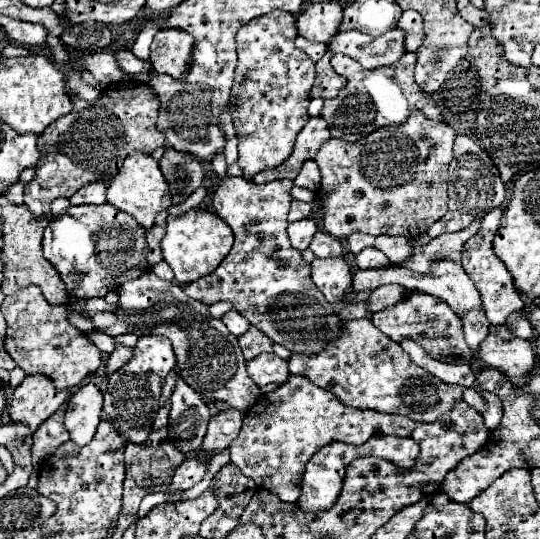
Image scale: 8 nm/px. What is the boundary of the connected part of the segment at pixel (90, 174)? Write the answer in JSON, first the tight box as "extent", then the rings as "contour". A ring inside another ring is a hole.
{"extent":[24,80,166,216],"contour":[[[124,80],[124,84],[110,84],[94,102],[72,96],[72,104],[74,108],[68,116],[52,122],[38,136],[40,160],[36,176],[24,186],[24,204],[34,216],[48,214],[52,200],[72,196],[82,186],[92,182],[110,184],[130,152],[142,150],[152,154],[166,144],[166,136],[156,128],[160,100],[146,84]]]}

